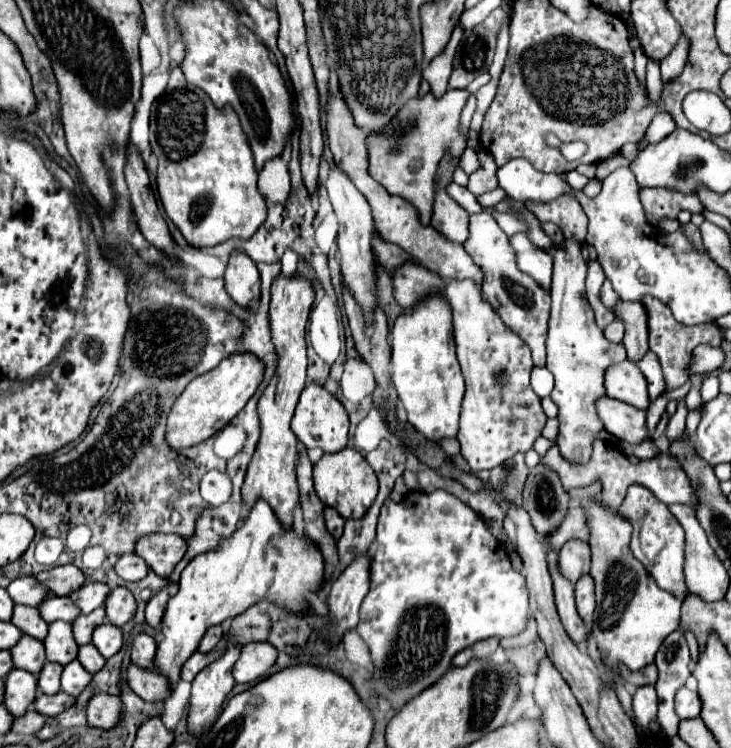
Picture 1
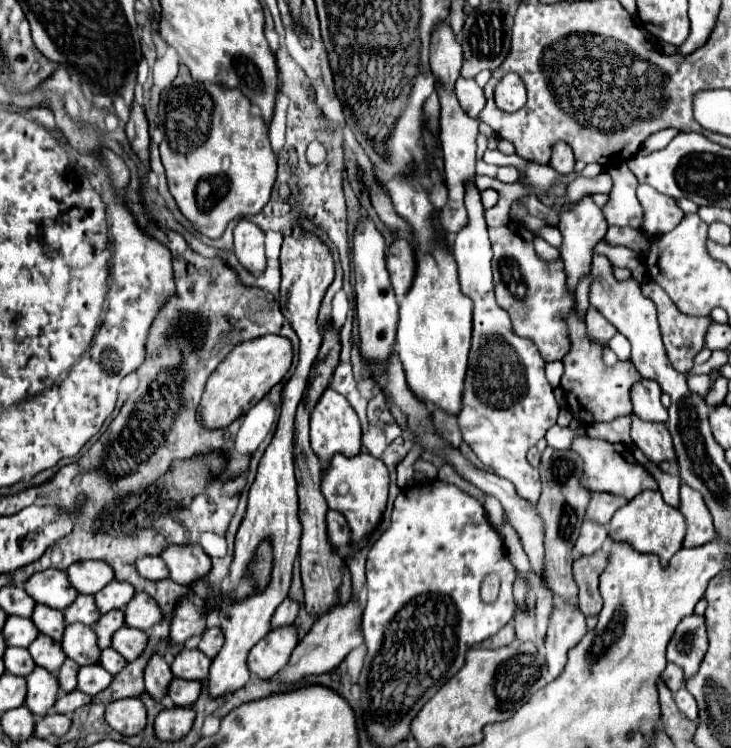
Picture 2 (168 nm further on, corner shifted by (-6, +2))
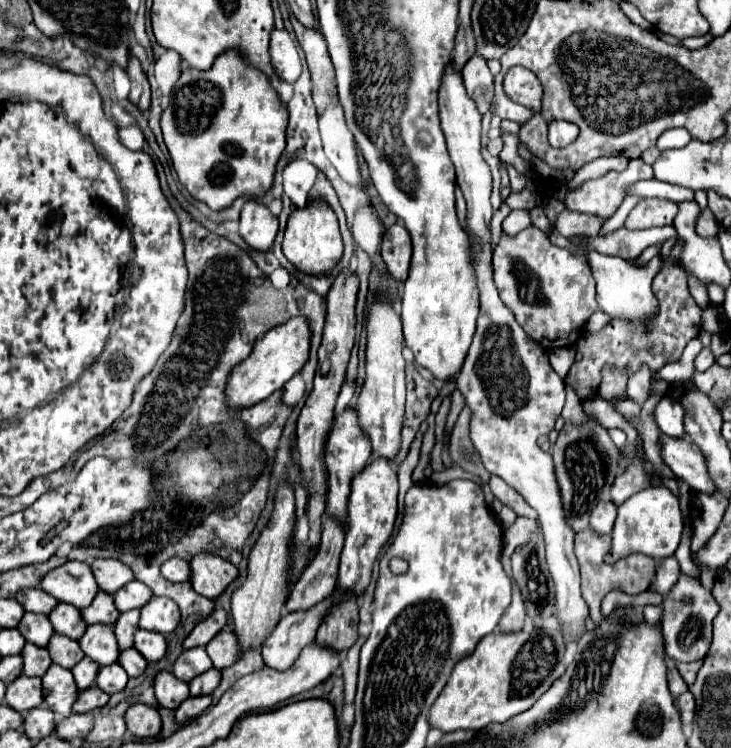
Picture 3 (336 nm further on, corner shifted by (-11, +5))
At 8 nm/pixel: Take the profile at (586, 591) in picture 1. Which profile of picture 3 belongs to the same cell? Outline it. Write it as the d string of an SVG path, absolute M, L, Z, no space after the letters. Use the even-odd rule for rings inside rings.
M587 528L575 536L575 556L581 566L581 592L583 592L585 602L589 604L591 620L595 624L599 624L603 620L599 606L607 592L619 588L627 594L639 594L651 586L653 576L657 572L657 562L645 554L629 554L627 558L621 558L621 560L609 564L609 562L605 562L605 556L609 554L609 550L611 550L611 536L599 536L591 528Z

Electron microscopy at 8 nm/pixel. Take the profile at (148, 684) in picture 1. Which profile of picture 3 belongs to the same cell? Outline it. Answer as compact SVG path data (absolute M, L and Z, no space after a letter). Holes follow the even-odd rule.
M211 668L211 670L199 674L197 678L193 678L189 682L189 692L191 692L191 696L207 696L207 694L211 694L217 688L219 680L221 680L219 670Z

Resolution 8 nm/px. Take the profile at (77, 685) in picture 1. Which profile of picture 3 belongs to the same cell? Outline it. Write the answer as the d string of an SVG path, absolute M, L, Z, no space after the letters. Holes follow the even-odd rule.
M109 664L109 666L99 668L95 684L107 694L115 694L115 692L121 692L125 688L127 680L129 680L129 676L119 664Z

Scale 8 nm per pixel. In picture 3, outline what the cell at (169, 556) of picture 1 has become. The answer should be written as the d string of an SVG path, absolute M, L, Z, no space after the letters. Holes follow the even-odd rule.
M195 554L195 558L189 560L191 566L191 586L195 592L215 600L229 582L233 582L237 578L237 568L217 556L217 554Z

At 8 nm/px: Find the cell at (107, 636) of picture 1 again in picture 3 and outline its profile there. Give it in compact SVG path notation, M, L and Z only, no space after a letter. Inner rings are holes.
M135 630L135 644L133 648L143 654L143 658L147 662L157 662L165 656L167 650L167 642L163 634L151 634L149 630Z

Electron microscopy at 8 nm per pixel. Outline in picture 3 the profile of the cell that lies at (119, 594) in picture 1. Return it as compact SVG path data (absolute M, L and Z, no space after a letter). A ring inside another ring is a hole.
M153 596L147 606L141 610L141 620L139 628L143 630L153 630L159 634L169 634L177 628L179 624L179 608L171 598L161 598Z

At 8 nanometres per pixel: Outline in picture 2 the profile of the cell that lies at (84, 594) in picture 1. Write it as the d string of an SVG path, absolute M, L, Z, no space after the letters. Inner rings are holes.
M112 581L110 585L106 585L106 589L98 591L96 597L96 605L102 613L108 613L112 609L124 609L130 599L134 597L136 589L130 583L120 583L120 581Z

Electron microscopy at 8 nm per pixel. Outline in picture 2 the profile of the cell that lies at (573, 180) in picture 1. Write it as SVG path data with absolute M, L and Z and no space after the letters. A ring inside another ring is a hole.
M566 141L556 143L552 147L550 167L554 167L558 173L572 173L574 171L574 155L572 155L572 149Z

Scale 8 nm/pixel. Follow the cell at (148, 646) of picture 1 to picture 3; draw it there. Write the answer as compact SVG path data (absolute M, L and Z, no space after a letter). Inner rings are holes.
M163 670L155 676L155 696L159 706L175 710L189 696L189 688L187 688L187 682Z

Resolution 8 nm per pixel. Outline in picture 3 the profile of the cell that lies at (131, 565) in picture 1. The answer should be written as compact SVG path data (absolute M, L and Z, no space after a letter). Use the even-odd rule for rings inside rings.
M169 558L161 566L161 574L169 582L185 582L189 580L189 564L183 558Z

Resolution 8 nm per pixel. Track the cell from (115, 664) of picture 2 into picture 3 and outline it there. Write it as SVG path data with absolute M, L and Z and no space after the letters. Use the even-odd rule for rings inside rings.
M135 648L121 650L117 662L123 666L123 670L129 674L129 678L135 678L135 676L143 674L143 670L145 670L145 666L147 666L145 658L143 658Z

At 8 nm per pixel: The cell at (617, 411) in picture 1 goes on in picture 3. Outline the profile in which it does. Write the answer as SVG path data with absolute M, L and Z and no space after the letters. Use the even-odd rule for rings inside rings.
M659 434L659 448L663 462L677 478L683 478L691 490L707 494L715 490L713 480L707 476L705 458L699 448L695 448L695 444L685 438L667 438L667 434Z

